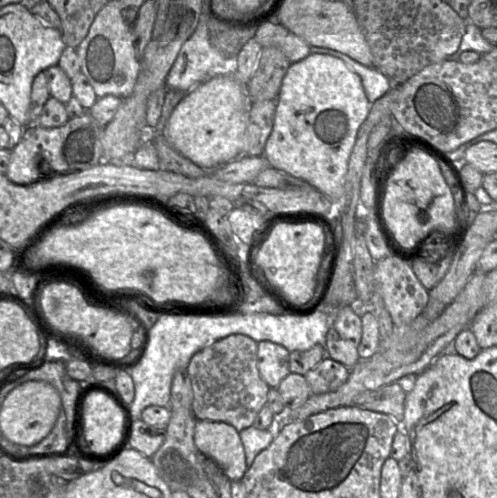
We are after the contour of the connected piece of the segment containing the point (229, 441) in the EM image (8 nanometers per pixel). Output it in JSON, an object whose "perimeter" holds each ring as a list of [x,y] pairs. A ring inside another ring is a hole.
{"perimeter":[[[197,420],[194,430],[196,447],[214,460],[231,481],[240,481],[247,470],[240,432],[230,424]]]}

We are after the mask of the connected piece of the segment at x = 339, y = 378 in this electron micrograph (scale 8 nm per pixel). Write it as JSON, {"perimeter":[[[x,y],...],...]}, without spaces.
{"perimeter":[[[326,356],[315,368],[305,374],[313,394],[333,391],[349,378],[351,368]]]}

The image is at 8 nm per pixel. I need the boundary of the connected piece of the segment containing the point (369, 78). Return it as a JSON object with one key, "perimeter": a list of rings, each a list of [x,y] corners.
{"perimeter":[[[310,46],[311,53],[328,54],[341,59],[345,64],[361,78],[365,94],[374,103],[384,96],[391,88],[391,80],[375,67],[366,66],[352,57],[331,48]]]}

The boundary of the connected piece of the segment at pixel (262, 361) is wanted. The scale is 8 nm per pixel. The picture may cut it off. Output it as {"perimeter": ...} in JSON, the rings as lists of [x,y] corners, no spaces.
{"perimeter":[[[271,341],[258,342],[258,369],[262,379],[270,388],[278,387],[290,374],[290,351]]]}

